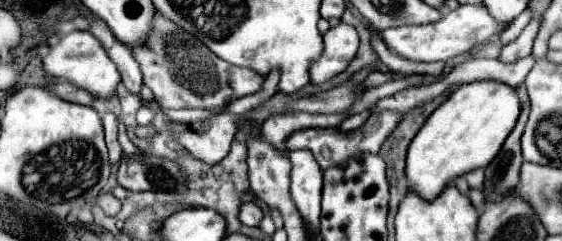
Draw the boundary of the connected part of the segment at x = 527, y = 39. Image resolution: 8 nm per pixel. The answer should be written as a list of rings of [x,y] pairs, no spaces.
[[[531,20],[527,24],[527,28],[523,30],[523,34],[515,42],[501,48],[499,60],[505,62],[505,64],[511,64],[511,62],[517,62],[517,60],[529,56],[531,48],[533,48],[533,40],[535,40],[537,30],[539,30],[539,24],[541,24],[541,20]]]

